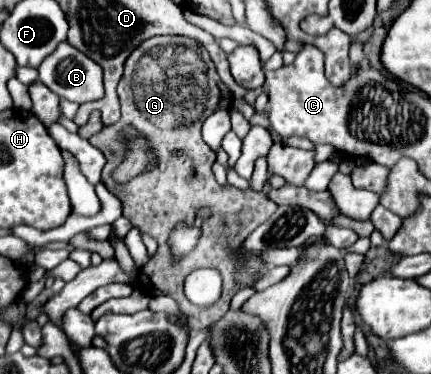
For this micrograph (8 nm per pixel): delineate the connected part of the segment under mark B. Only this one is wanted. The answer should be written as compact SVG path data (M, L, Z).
M67 41L57 49L57 53L51 53L39 67L39 79L61 99L75 101L75 103L89 103L99 101L105 97L103 91L103 69L93 59L83 55L81 51L73 49Z

